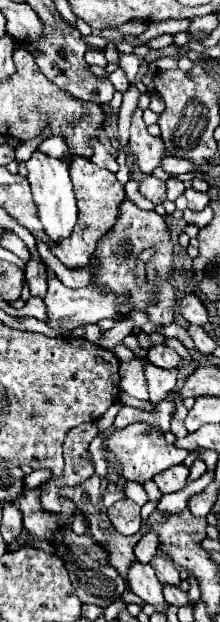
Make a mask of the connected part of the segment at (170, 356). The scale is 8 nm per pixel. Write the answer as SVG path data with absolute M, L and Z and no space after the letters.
M157 345L157 347L149 349L147 357L153 365L157 365L161 369L177 369L181 363L181 357L167 345Z

